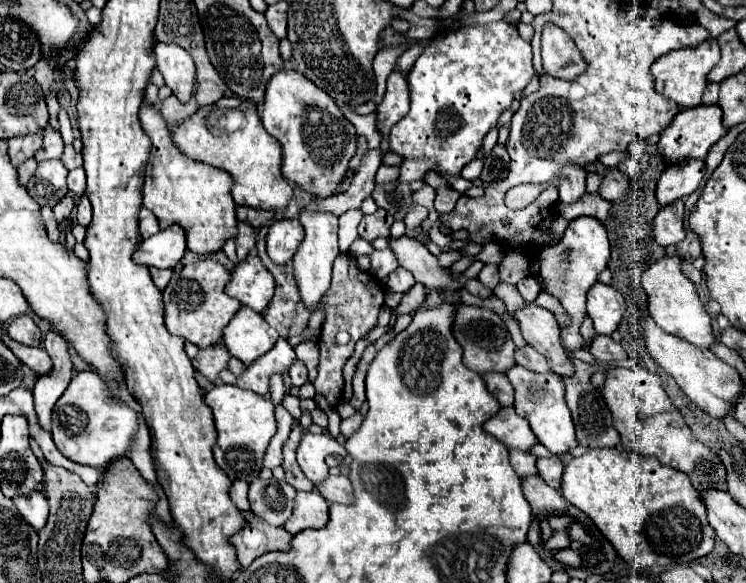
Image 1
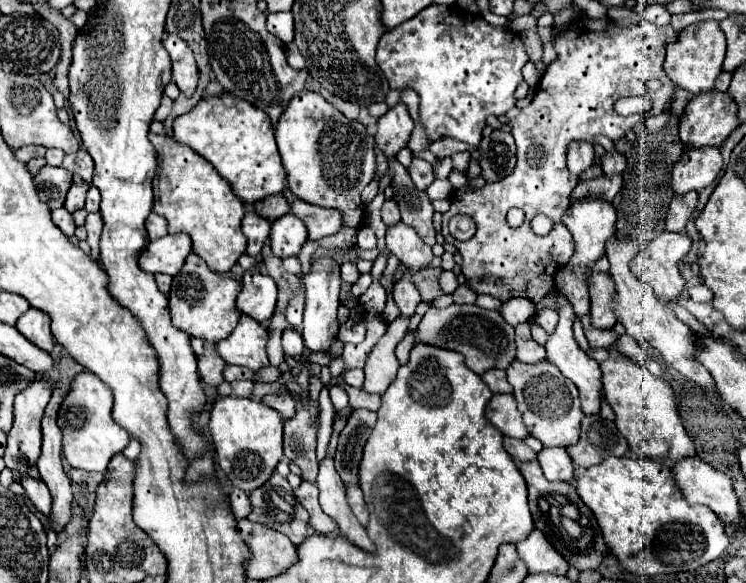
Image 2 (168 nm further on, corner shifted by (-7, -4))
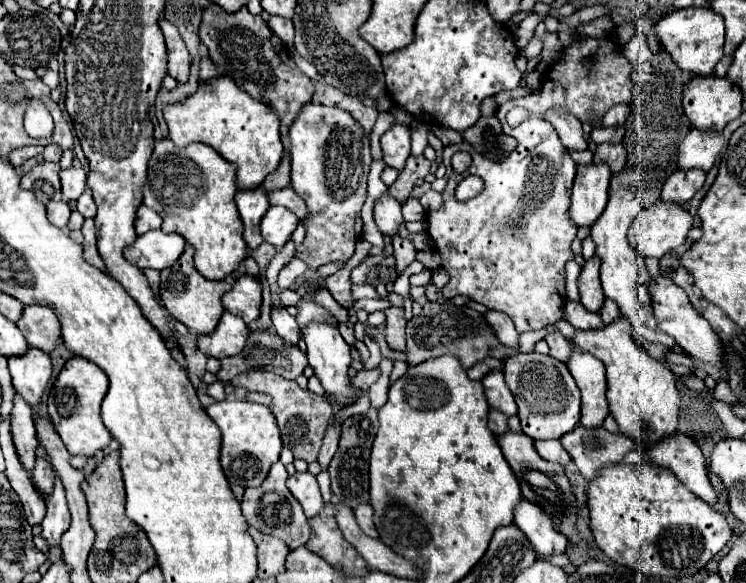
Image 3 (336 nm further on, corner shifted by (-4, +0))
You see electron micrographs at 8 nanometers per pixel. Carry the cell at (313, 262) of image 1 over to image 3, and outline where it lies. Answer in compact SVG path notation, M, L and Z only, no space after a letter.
M310 323L306 329L304 329L304 341L306 341L308 353L308 365L314 369L314 375L320 379L324 391L328 395L334 397L334 405L352 405L356 395L358 395L358 387L352 385L350 381L350 375L348 375L348 369L350 369L350 363L352 363L352 357L350 357L350 347L348 343L342 339L338 327L332 327L332 325L326 325L326 323Z

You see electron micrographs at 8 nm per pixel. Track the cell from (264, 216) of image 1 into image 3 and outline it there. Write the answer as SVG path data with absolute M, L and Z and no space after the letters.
M284 153L276 173L272 171L264 181L262 181L262 187L266 189L266 193L272 193L274 189L284 189L290 185L290 155Z

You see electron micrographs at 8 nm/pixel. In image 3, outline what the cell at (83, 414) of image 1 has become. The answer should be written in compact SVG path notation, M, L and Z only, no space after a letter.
M78 355L66 361L60 375L56 377L54 387L48 395L48 415L56 427L56 433L62 437L64 445L72 455L92 457L112 441L112 435L100 419L100 403L106 395L106 389L106 373L96 363L80 359Z

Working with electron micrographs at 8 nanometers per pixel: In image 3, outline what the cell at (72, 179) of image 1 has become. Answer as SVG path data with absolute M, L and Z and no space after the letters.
M88 191L78 197L78 211L80 211L80 215L84 219L96 215L96 205L94 205L94 199L92 199L92 195Z

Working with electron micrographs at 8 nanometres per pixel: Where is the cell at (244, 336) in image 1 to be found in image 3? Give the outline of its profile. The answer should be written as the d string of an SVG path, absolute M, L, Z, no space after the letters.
M224 311L218 327L212 333L198 335L198 349L216 359L232 357L244 347L248 333L250 331L240 317L232 315L230 311Z

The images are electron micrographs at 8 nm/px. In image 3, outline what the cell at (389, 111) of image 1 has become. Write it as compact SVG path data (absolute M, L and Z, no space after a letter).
M396 123L390 131L386 131L380 137L380 145L382 145L382 155L388 167L394 167L398 171L404 169L404 163L410 155L410 133L406 125Z

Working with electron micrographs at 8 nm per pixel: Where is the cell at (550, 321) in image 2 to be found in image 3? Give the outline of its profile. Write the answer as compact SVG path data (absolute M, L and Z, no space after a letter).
M554 331L554 333L550 333L550 335L546 337L546 341L548 341L548 345L550 345L550 355L552 355L552 357L556 357L556 359L562 361L562 363L568 363L568 361L570 361L572 343L570 343L566 337L562 337L558 331Z

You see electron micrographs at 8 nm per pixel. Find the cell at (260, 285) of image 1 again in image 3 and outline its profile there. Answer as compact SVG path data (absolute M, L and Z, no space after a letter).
M250 275L238 277L234 287L222 297L224 309L242 317L246 323L258 319L260 303L262 303L262 285L258 279Z

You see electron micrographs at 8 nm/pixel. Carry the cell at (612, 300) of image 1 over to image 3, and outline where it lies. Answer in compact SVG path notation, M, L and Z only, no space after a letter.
M594 255L588 259L580 271L578 277L578 291L580 291L580 303L588 309L598 313L604 303L604 291L600 285L600 257Z

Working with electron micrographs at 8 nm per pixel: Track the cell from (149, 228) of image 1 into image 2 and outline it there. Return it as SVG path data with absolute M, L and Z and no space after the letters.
M151 213L147 217L145 227L147 227L149 239L159 239L159 237L165 237L167 235L167 221L161 215L157 215L157 213Z

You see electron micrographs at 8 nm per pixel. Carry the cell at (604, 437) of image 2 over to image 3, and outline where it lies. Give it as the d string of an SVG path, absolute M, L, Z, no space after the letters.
M580 425L566 433L560 443L570 453L586 481L592 481L600 469L620 463L624 455L636 447L636 443L626 435L608 433L604 427L584 429Z

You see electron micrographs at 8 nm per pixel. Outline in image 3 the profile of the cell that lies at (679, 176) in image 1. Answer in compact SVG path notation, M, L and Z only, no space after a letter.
M690 129L678 149L678 169L704 169L710 171L716 155L724 145L720 131Z

